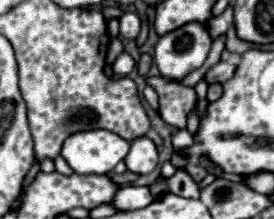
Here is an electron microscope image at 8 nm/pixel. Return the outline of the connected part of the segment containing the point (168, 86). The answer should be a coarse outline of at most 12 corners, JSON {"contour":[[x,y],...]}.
{"contour":[[162,76],[146,82],[160,96],[160,116],[174,128],[186,128],[196,108],[194,88]]}

